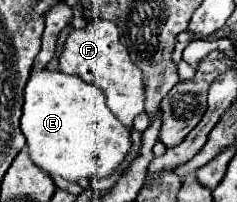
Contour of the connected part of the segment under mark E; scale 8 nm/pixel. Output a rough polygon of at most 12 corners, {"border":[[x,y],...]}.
{"border":[[32,71],[20,129],[66,181],[110,177],[132,147],[98,85]]}

